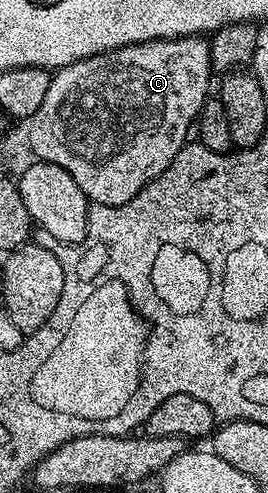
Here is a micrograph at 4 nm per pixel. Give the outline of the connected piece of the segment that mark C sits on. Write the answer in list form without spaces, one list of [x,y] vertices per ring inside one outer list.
[[[195,36],[193,38],[161,38],[155,42],[141,42],[125,46],[119,50],[109,50],[103,54],[97,54],[84,60],[76,60],[72,64],[62,67],[61,70],[53,71],[48,92],[44,96],[44,104],[34,113],[33,118],[29,119],[30,126],[30,146],[34,149],[33,157],[40,162],[56,164],[76,180],[80,192],[86,194],[87,199],[96,206],[119,206],[128,204],[140,191],[146,187],[154,178],[159,178],[165,170],[172,164],[172,160],[182,147],[187,145],[188,139],[192,134],[192,127],[196,119],[202,113],[210,90],[210,74],[212,67],[210,64],[210,42],[205,37]]]

